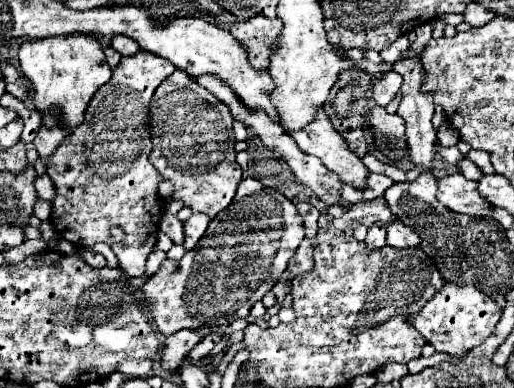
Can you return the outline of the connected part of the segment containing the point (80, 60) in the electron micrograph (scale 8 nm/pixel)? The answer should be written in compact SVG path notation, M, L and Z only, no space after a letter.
M73 33L59 37L45 37L37 41L25 41L19 49L21 71L27 77L37 109L43 113L45 125L55 125L55 119L47 113L49 107L61 107L61 123L67 131L73 131L79 123L83 123L85 109L93 97L93 93L111 79L111 67L105 61L103 47L97 37L89 37L89 33Z

